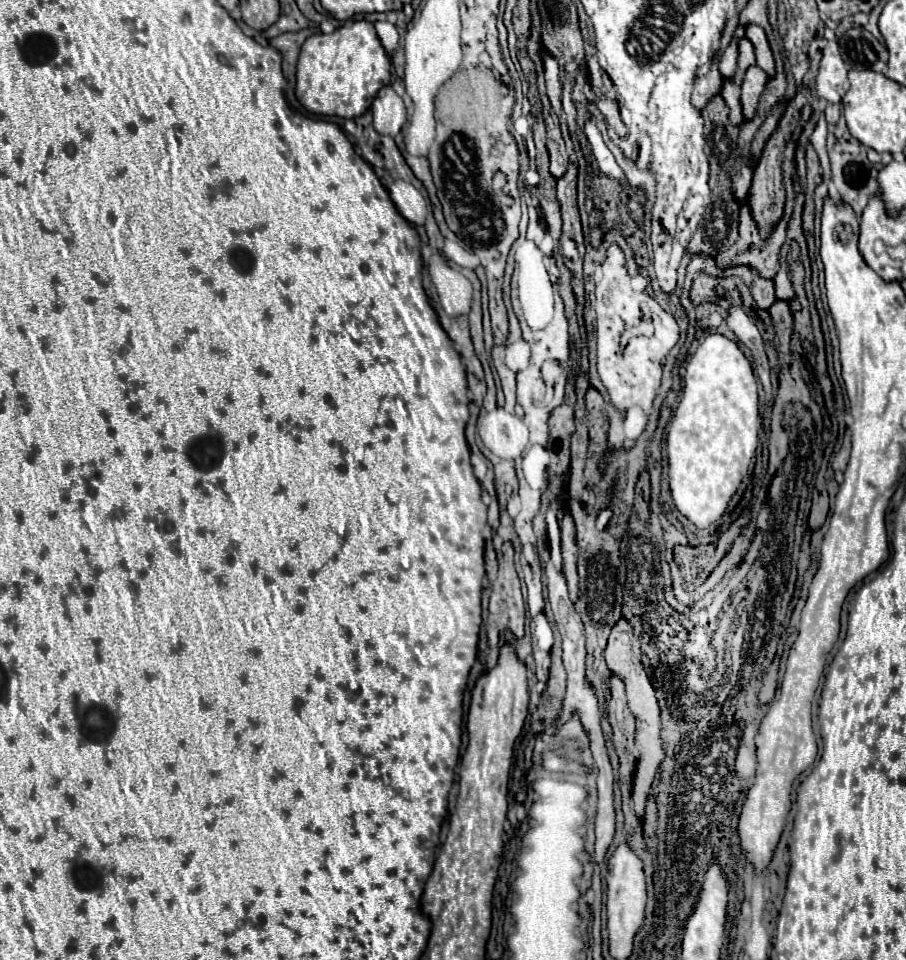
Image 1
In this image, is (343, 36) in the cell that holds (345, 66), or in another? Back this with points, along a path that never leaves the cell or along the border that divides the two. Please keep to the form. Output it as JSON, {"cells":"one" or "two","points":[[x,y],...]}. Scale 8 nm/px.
{"cells":"one","points":[[341,51]]}

